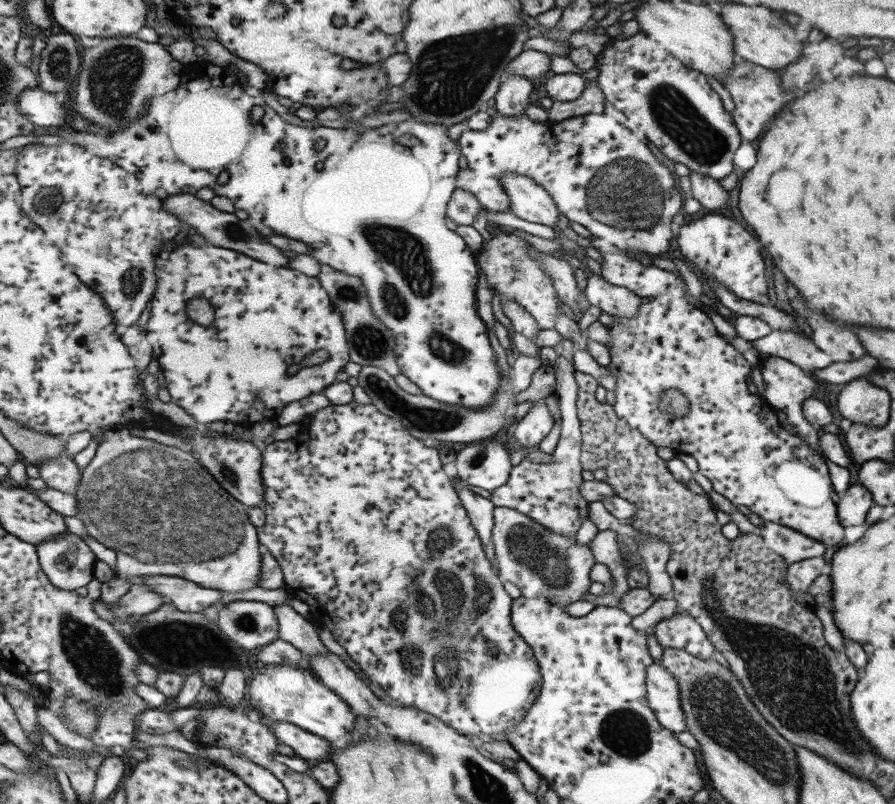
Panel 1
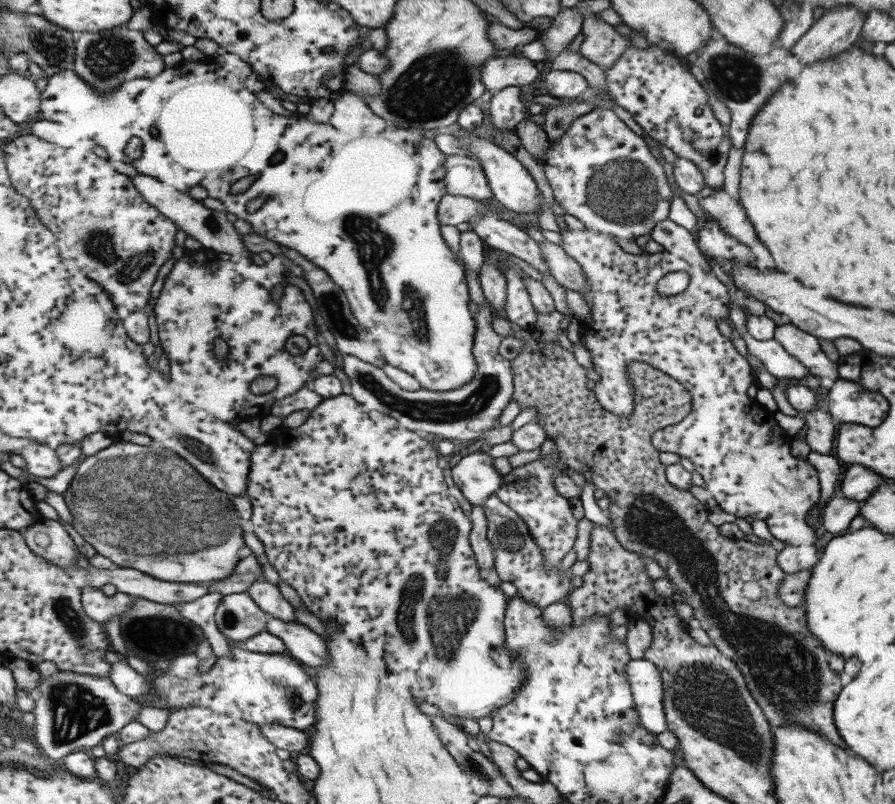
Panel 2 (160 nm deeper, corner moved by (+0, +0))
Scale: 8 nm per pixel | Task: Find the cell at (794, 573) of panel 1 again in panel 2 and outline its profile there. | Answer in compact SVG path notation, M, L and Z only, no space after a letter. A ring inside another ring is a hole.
M783 543L783 548L776 552L776 562L785 574L793 574L798 570L809 571L820 556L821 552L814 545L793 546Z

